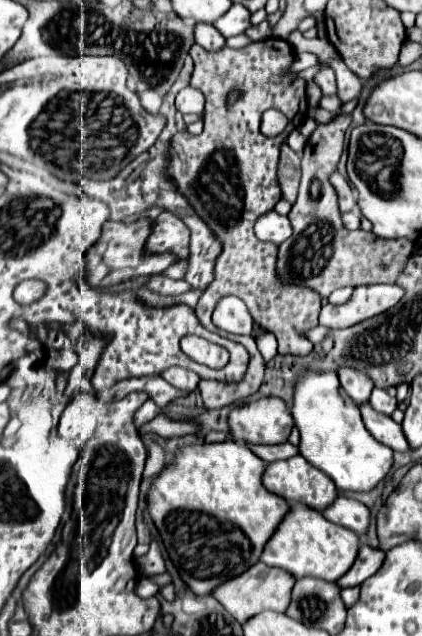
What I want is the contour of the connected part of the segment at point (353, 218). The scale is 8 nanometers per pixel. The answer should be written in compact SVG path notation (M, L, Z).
M355 207L351 213L343 213L343 215L341 215L341 219L343 219L343 225L345 225L347 229L359 229L361 213L359 213L359 209Z

